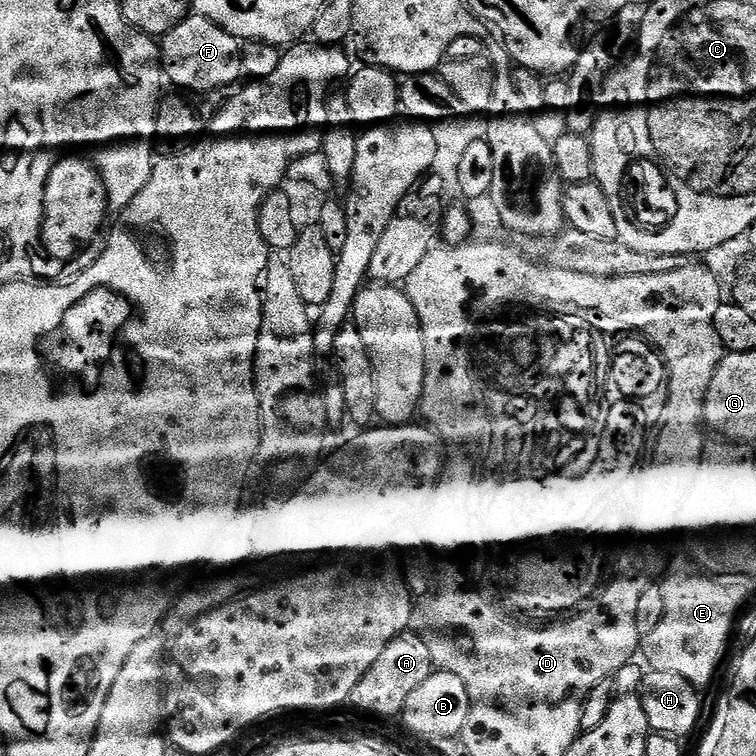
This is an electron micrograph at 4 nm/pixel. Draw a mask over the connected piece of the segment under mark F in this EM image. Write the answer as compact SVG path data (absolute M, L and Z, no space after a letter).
M189 14L181 24L171 28L162 37L158 47L167 83L185 88L180 89L185 93L228 90L236 79L241 79L244 70L241 41L205 16Z

